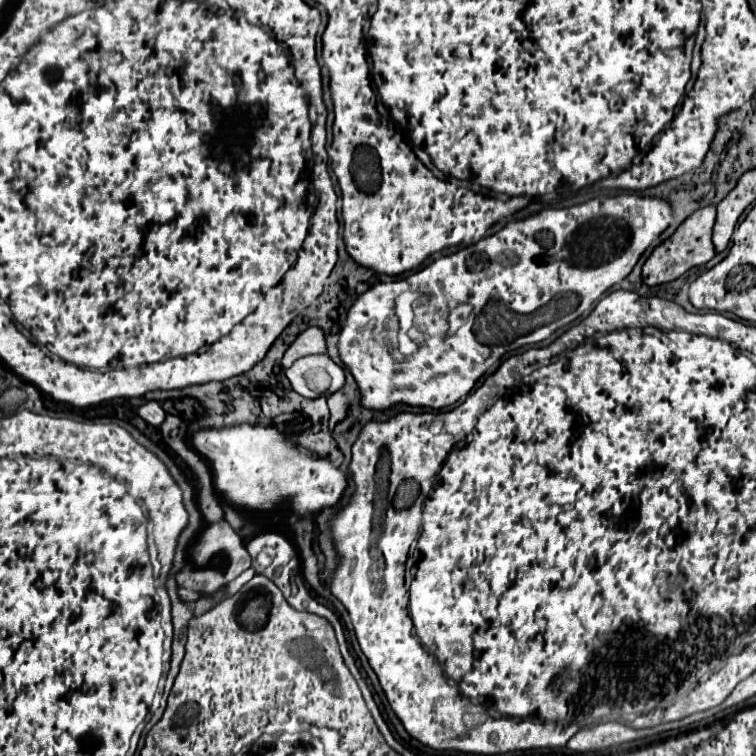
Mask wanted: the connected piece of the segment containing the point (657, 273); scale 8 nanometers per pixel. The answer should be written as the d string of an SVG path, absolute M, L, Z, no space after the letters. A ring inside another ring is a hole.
M706 207L700 209L696 213L692 213L678 229L676 233L664 241L662 245L658 245L652 255L648 257L648 261L642 267L642 279L648 287L654 285L662 285L662 283L670 283L678 277L682 277L688 269L698 267L708 263L716 253L714 253L714 245L712 245L712 227L714 227L714 219L716 219L716 207Z

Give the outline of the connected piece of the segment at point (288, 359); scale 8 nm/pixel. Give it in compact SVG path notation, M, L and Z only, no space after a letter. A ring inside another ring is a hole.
M308 327L304 333L296 337L296 341L286 349L282 357L282 367L288 369L296 359L306 357L306 355L318 355L326 353L326 343L324 343L324 333L318 327Z

